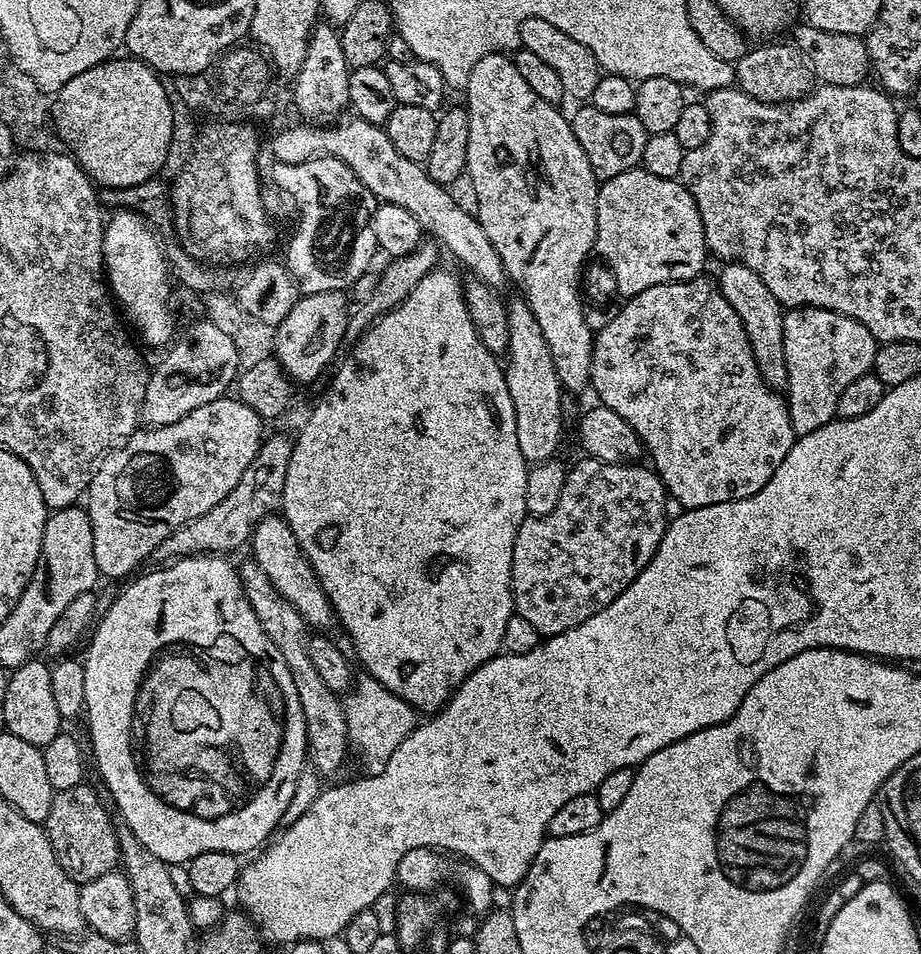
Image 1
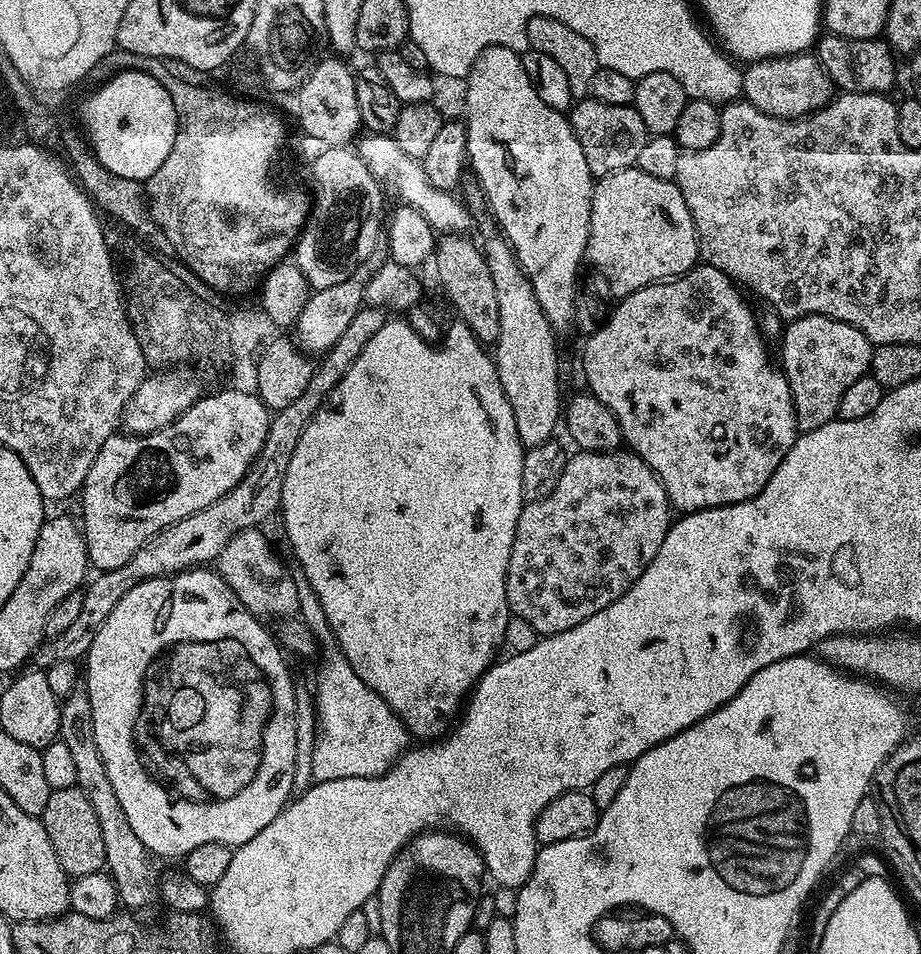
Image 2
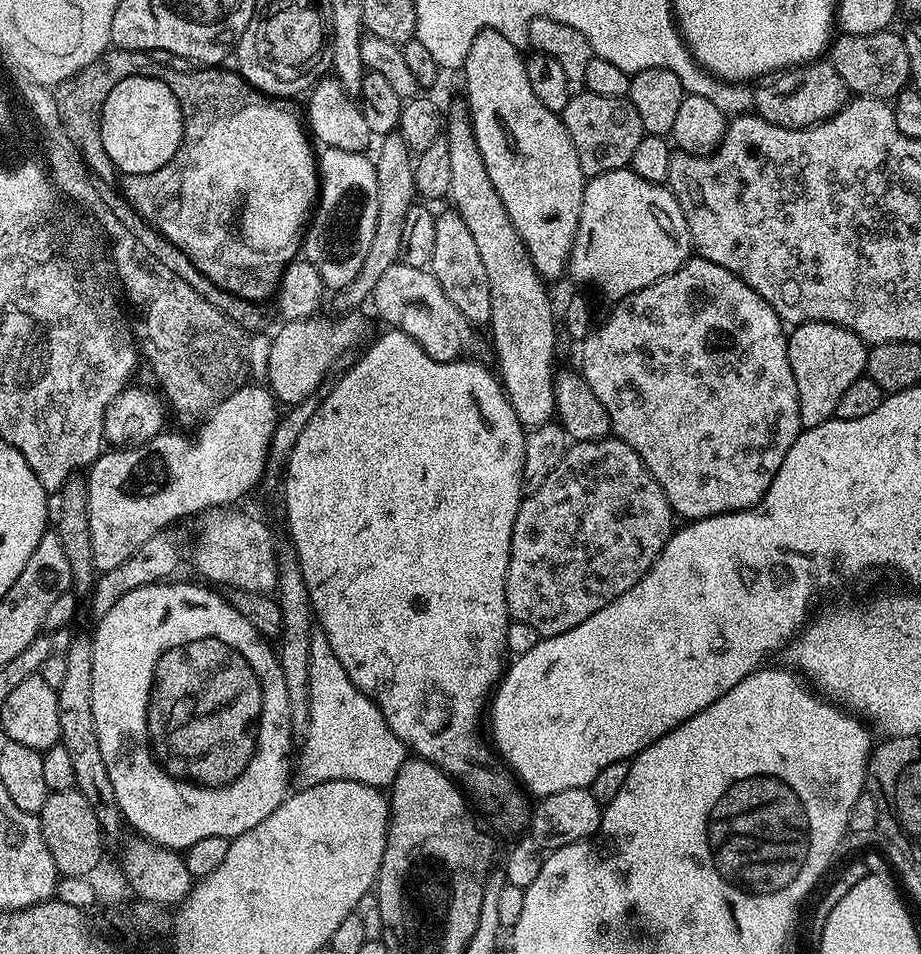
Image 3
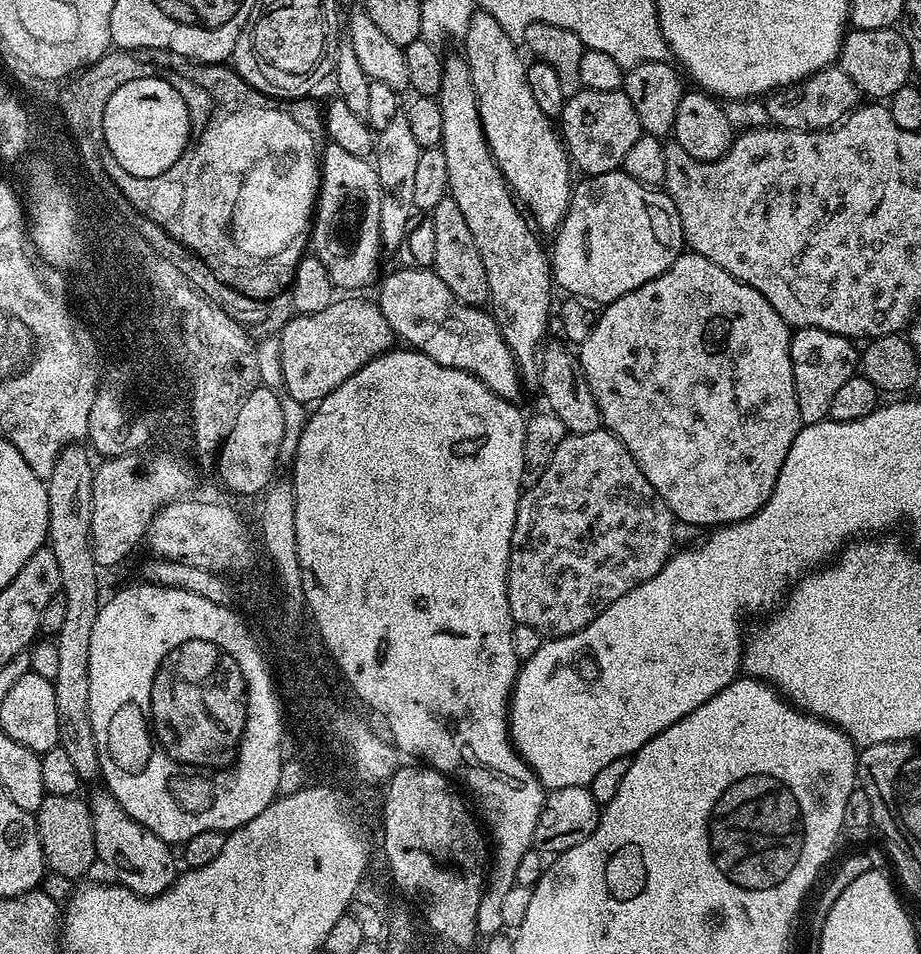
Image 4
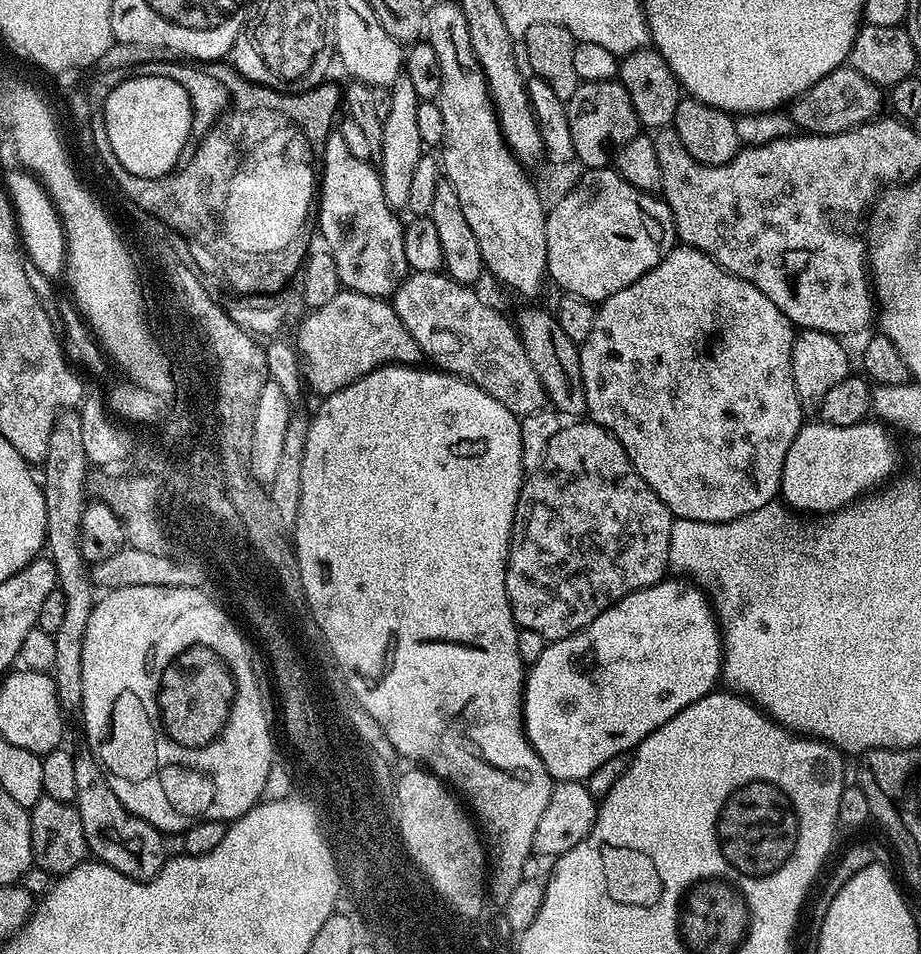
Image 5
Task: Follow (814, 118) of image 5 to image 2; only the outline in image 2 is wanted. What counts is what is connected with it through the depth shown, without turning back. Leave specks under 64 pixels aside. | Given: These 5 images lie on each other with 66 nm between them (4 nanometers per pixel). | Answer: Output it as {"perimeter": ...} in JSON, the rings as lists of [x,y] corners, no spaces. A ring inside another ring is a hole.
{"perimeter":[[[795,52],[792,56],[772,56],[768,60],[751,61],[740,78],[743,99],[758,110],[783,120],[799,120],[828,103],[834,85],[815,55]]]}

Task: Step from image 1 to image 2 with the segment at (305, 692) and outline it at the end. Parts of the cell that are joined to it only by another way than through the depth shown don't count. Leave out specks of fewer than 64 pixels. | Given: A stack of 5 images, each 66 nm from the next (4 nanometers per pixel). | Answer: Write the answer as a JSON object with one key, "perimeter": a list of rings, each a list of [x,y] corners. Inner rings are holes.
{"perimeter":[[[248,528],[230,538],[230,542],[226,542],[226,548],[214,561],[215,571],[220,573],[226,586],[234,590],[246,610],[250,610],[250,614],[254,614],[261,621],[269,622],[275,616],[295,617],[299,613],[299,602],[293,573],[284,569],[284,564],[276,557],[271,542],[262,533],[260,528]]]}

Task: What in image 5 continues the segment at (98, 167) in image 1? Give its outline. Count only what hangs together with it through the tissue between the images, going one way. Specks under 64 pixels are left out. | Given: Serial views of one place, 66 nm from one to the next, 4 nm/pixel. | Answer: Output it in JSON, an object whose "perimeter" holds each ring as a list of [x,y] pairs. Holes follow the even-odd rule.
{"perimeter":[[[133,74],[129,80],[107,89],[102,119],[118,162],[142,178],[169,175],[177,167],[179,155],[191,132],[191,104],[186,90],[166,77]]]}

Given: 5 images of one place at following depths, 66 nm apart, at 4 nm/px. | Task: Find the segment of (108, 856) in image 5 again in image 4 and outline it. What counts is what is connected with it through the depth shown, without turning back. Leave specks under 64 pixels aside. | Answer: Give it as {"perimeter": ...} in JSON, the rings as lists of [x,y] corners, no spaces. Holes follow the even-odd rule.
{"perimeter":[[[107,790],[96,792],[93,796],[87,797],[88,809],[92,815],[92,825],[94,826],[94,846],[96,847],[96,859],[102,865],[105,864],[110,871],[113,872],[115,879],[124,887],[130,889],[136,896],[160,896],[172,883],[175,882],[178,875],[178,867],[176,868],[176,860],[178,864],[178,856],[174,853],[173,845],[168,844],[162,838],[158,838],[158,834],[154,834],[154,830],[146,830],[146,826],[142,826],[138,822],[134,822],[134,818],[130,818],[130,814],[126,814],[126,810],[122,810],[122,806],[112,793]]]}

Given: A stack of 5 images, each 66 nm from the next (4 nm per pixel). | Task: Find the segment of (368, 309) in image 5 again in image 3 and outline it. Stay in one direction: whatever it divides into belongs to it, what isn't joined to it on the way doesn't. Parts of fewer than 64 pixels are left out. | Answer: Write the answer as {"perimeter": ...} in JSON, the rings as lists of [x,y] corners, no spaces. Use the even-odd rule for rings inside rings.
{"perimeter":[[[340,314],[335,317],[336,321],[313,318],[290,320],[279,325],[281,328],[277,330],[266,353],[269,362],[266,387],[281,405],[291,406],[316,396],[325,387],[324,379],[335,366],[336,359],[343,352],[350,351],[355,344],[365,343],[368,324],[356,315],[360,314]]]}

